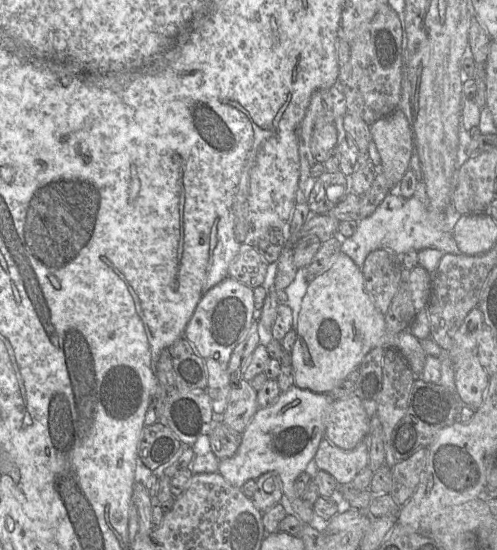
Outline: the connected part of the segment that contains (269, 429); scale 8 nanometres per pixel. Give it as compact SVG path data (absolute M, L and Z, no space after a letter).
M292 385L280 393L273 405L257 410L241 434L238 450L232 457L219 460L217 472L239 489L250 479L256 480L264 473L276 472L280 477L283 493L291 502L296 516L303 523L309 524L314 511L296 495L294 482L314 458L321 439L325 437L325 413L331 402L327 394Z

